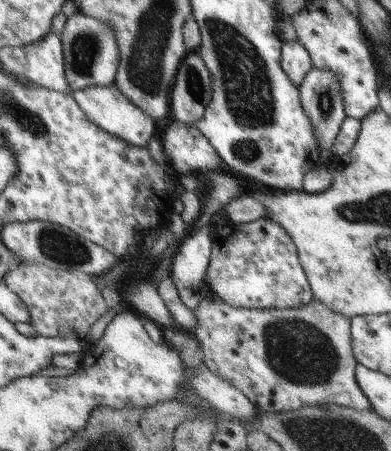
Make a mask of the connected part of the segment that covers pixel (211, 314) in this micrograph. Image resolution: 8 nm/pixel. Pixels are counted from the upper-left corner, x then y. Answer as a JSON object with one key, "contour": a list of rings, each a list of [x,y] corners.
{"contour":[[[204,298],[200,304],[192,311],[196,317],[197,325],[192,330],[200,344],[200,354],[204,362],[204,366],[208,367],[212,372],[234,385],[237,389],[241,389],[243,393],[257,407],[258,411],[262,413],[283,413],[286,411],[296,411],[304,407],[314,407],[315,405],[340,405],[354,410],[371,410],[369,397],[362,392],[360,385],[357,383],[356,368],[358,362],[356,354],[353,352],[352,345],[352,320],[330,310],[324,306],[320,301],[314,300],[312,303],[307,304],[305,307],[298,307],[297,309],[245,309],[240,307],[233,307],[223,303],[216,298]]]}

